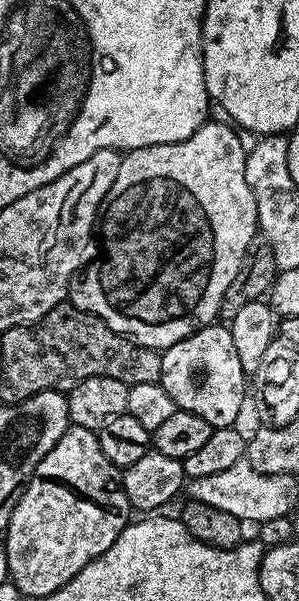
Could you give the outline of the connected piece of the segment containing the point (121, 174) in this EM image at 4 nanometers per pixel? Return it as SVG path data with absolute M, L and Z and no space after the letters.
M212 118L205 122L197 132L190 134L190 138L186 138L182 142L155 144L154 146L146 146L145 148L133 148L125 151L123 155L121 155L120 165L118 166L118 178L114 178L114 186L110 186L106 198L100 203L100 210L98 213L98 248L100 244L100 253L98 253L96 257L93 255L91 259L85 263L82 271L73 279L69 287L67 299L74 307L82 309L83 312L93 312L95 316L102 318L102 322L106 322L110 326L110 330L121 332L124 336L131 336L135 339L136 343L146 346L147 348L155 348L157 350L169 348L178 342L182 342L182 338L194 334L199 328L213 323L213 321L221 315L220 303L226 294L226 290L230 286L230 282L234 282L234 274L238 274L238 270L244 264L244 259L248 253L248 247L252 245L253 240L257 239L258 225L256 222L256 203L254 202L254 194L250 190L250 182L246 182L246 144L240 141L241 133L237 131L231 123L223 123L224 124L219 124L215 118Z

